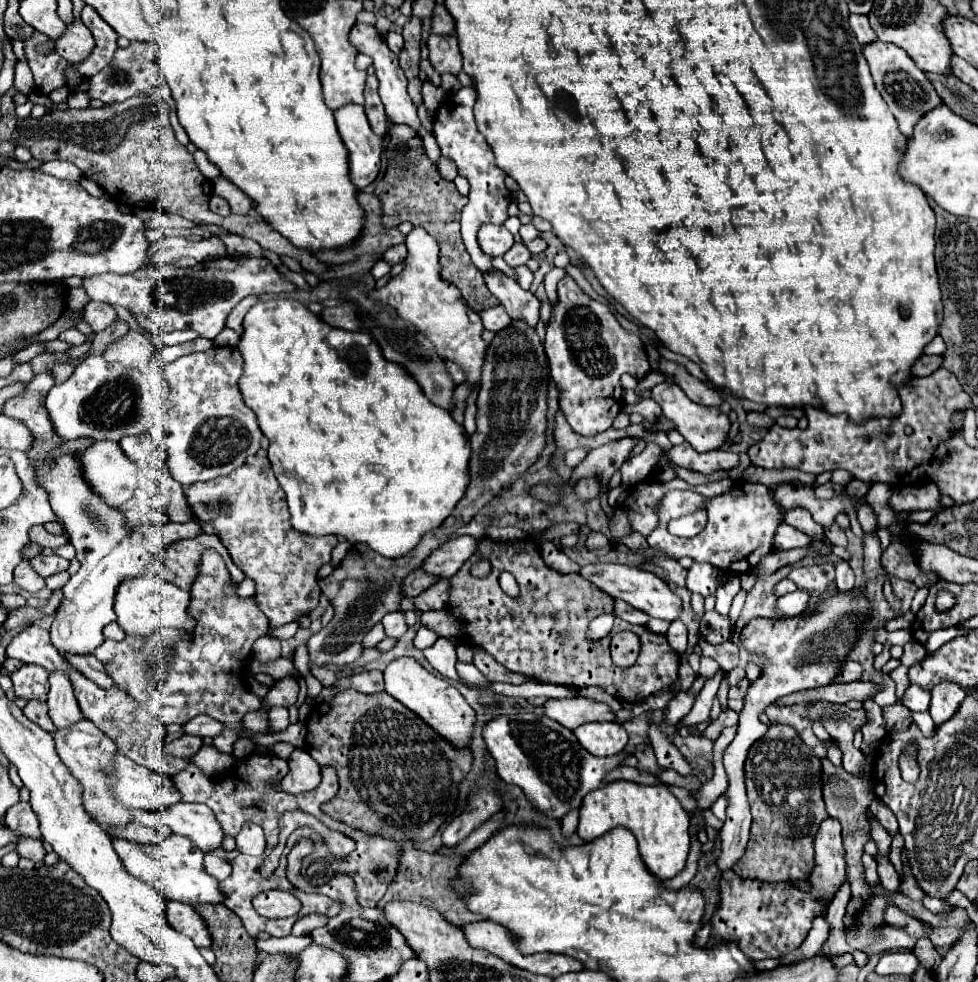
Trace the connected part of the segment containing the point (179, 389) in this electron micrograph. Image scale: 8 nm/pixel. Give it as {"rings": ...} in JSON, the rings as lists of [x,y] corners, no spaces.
{"rings":[[[211,347],[203,353],[191,353],[169,363],[165,369],[169,381],[169,421],[165,425],[165,445],[167,463],[175,481],[189,487],[197,481],[209,481],[219,475],[229,475],[245,463],[247,457],[255,455],[259,449],[259,439],[263,437],[257,417],[247,409],[239,393],[237,381],[243,373],[243,357],[235,347]]]}

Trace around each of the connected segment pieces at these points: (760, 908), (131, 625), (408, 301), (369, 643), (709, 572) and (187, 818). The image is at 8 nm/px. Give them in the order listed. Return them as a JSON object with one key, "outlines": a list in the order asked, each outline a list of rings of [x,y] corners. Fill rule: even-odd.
{"outlines":[[[[825,819],[815,835],[815,869],[807,879],[811,889],[797,889],[793,883],[761,883],[737,877],[727,871],[719,881],[721,907],[711,919],[713,933],[709,945],[717,941],[737,941],[749,959],[779,959],[797,949],[815,917],[823,915],[825,907],[833,901],[835,891],[845,881],[845,851],[841,839],[841,825],[837,819]]],[[[133,577],[125,579],[119,585],[117,597],[115,597],[115,613],[117,613],[117,625],[125,631],[125,635],[137,635],[137,637],[149,637],[157,629],[181,629],[191,633],[195,629],[193,619],[189,617],[189,593],[175,587],[173,583],[165,583],[159,577]]],[[[415,227],[407,235],[405,245],[409,251],[405,259],[405,269],[395,279],[391,279],[385,287],[375,289],[371,297],[395,307],[401,319],[413,323],[421,333],[427,335],[427,339],[437,347],[443,359],[459,363],[461,369],[467,373],[467,381],[455,389],[457,411],[453,413],[453,419],[457,423],[463,423],[463,411],[465,411],[467,395],[471,391],[471,383],[479,383],[479,377],[481,377],[481,365],[487,349],[487,343],[481,339],[481,333],[485,327],[479,315],[473,309],[469,309],[469,305],[465,305],[461,291],[453,283],[441,279],[439,245],[435,243],[435,239],[429,237],[425,229]]],[[[377,623],[365,637],[363,637],[363,641],[361,641],[361,645],[365,647],[365,649],[369,649],[369,647],[375,647],[381,639],[385,639],[385,631],[383,631],[383,625],[381,623]]],[[[693,563],[687,571],[687,589],[691,593],[701,593],[703,597],[715,593],[723,579],[723,573],[719,569],[711,569],[709,563]]],[[[177,803],[163,813],[133,811],[133,819],[143,827],[157,827],[157,823],[169,825],[173,833],[189,837],[201,851],[213,851],[223,843],[223,829],[213,811],[199,803]]]]}

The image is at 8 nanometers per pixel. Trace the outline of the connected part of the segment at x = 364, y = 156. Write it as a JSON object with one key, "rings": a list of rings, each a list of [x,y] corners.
{"rings":[[[345,105],[335,111],[339,135],[349,149],[351,179],[359,191],[375,181],[381,169],[383,137],[377,137],[361,105]]]}

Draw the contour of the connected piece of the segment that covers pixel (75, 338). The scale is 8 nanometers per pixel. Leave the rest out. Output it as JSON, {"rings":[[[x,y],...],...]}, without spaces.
{"rings":[[[67,329],[67,331],[63,331],[63,333],[59,335],[59,339],[61,339],[61,341],[67,341],[69,345],[83,345],[83,343],[87,341],[87,337],[85,337],[81,331],[77,331],[77,329]]]}

